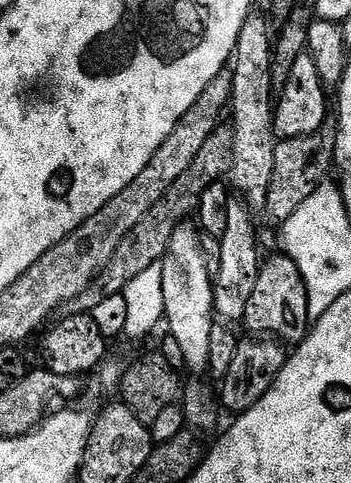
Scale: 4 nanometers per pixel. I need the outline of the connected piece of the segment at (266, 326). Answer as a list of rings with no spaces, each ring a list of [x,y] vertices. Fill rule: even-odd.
[[[276,253],[261,264],[261,272],[255,281],[255,293],[247,301],[247,313],[243,320],[248,334],[253,337],[268,337],[285,345],[296,345],[305,340],[311,330],[311,320],[307,309],[307,285],[299,265],[284,253]]]

